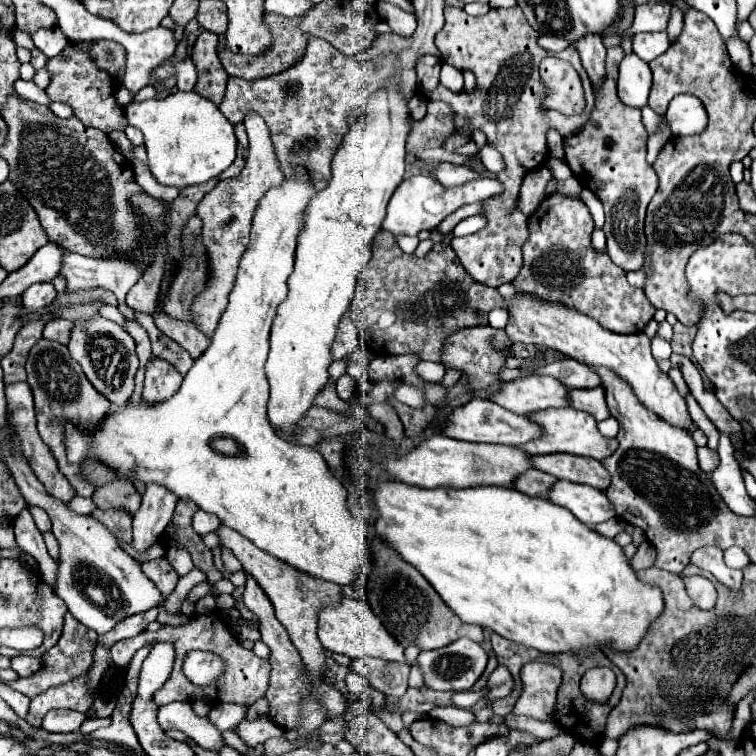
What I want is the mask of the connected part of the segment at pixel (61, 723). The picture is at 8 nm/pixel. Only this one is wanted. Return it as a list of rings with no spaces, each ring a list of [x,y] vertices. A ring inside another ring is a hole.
[[[53,709],[43,717],[41,727],[49,733],[73,733],[85,721],[83,713],[71,709]]]

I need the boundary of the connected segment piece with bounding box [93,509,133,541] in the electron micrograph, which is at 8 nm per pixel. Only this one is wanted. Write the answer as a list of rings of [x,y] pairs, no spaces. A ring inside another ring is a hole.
[[[93,511],[93,517],[97,517],[107,529],[113,531],[113,535],[119,541],[131,539],[131,519],[133,515],[127,515],[127,511]]]

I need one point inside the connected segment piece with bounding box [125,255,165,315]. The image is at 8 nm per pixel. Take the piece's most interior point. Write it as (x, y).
(143, 297)

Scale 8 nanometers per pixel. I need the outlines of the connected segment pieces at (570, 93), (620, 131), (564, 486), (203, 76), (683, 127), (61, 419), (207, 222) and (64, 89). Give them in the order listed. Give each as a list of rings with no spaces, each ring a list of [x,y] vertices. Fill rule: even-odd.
[[[545,57],[539,65],[539,72],[549,89],[549,95],[542,101],[542,109],[555,109],[563,115],[583,113],[583,87],[571,63],[559,57]]]
[[[621,47],[607,49],[607,79],[595,93],[597,103],[585,129],[565,139],[565,159],[571,171],[587,189],[591,189],[605,207],[607,253],[623,271],[643,269],[647,239],[643,233],[645,209],[657,191],[659,179],[645,161],[647,131],[641,123],[641,111],[631,109],[617,97],[617,69],[625,57]]]
[[[557,481],[551,487],[549,499],[569,509],[585,525],[597,525],[615,517],[615,507],[607,499],[607,495],[595,487],[581,483]]]
[[[203,31],[191,51],[191,61],[195,63],[195,69],[199,73],[199,79],[195,83],[195,93],[207,97],[215,105],[221,103],[225,95],[227,85],[227,71],[223,71],[223,65],[217,57],[217,35]]]
[[[677,95],[669,103],[665,121],[667,121],[673,137],[699,135],[707,127],[707,111],[697,97]]]
[[[41,339],[31,351],[27,359],[27,383],[35,397],[35,415],[37,415],[37,431],[45,445],[51,449],[53,457],[57,459],[59,471],[65,475],[65,479],[75,489],[75,495],[79,497],[91,497],[95,491],[95,485],[89,483],[85,477],[81,477],[83,467],[77,463],[67,463],[65,445],[63,445],[63,423],[75,423],[79,429],[91,433],[103,423],[103,419],[111,411],[111,403],[95,391],[95,387],[85,379],[83,369],[79,363],[69,355],[67,347],[63,347],[57,341]]]
[[[249,111],[243,123],[245,123],[247,135],[249,135],[249,155],[247,155],[243,171],[237,177],[219,181],[215,185],[215,189],[209,191],[197,207],[197,215],[203,219],[203,233],[201,233],[203,243],[209,251],[209,263],[211,263],[211,279],[209,281],[211,283],[195,299],[191,311],[195,315],[195,327],[199,331],[203,331],[205,335],[211,335],[215,331],[217,321],[227,307],[227,297],[235,283],[237,265],[249,243],[251,219],[253,219],[253,211],[255,211],[259,199],[263,197],[267,187],[279,185],[283,181],[283,173],[279,169],[279,161],[273,151],[269,127],[265,125],[265,121],[255,111]]]
[[[67,43],[67,47],[61,51],[61,55],[49,59],[47,67],[51,71],[51,85],[47,87],[47,93],[53,101],[69,103],[75,111],[75,117],[81,119],[87,127],[97,129],[109,134],[114,130],[125,130],[128,121],[125,119],[123,108],[115,99],[117,83],[115,79],[101,69],[89,55],[91,43]]]

